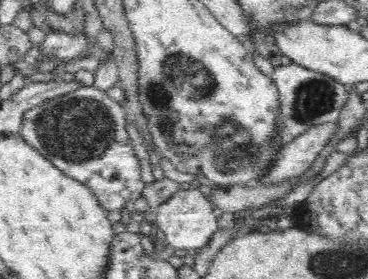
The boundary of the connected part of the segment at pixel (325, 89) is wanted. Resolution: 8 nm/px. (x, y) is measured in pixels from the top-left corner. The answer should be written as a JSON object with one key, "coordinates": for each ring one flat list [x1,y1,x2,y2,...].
{"coordinates":[[298,63,291,65,281,65,276,67,272,78,276,80,280,94,282,94,282,104,284,104,283,129,286,138,292,141,294,137,305,131,306,128,314,125,322,125,328,121,338,121,342,107,350,99,350,88,328,74,308,69]]}

